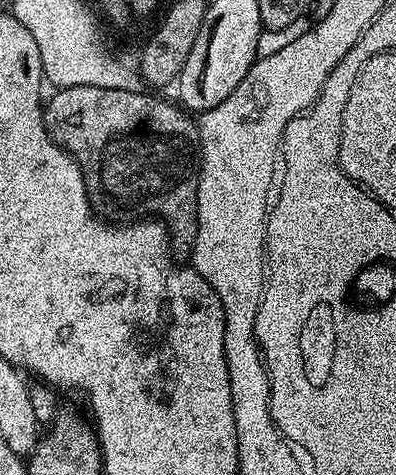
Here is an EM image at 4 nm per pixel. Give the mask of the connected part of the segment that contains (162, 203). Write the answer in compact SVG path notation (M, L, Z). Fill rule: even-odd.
M75 86L58 89L53 93L57 94L51 95L50 98L48 95L47 101L43 106L45 112L45 131L52 136L55 145L60 146L62 150L66 150L75 161L80 162L81 171L85 177L86 186L89 189L90 201L96 207L101 208L107 202L129 202L134 198L138 190L142 190L141 196L145 200L148 199L148 208L157 214L161 214L162 217L160 216L160 219L169 232L169 241L175 247L176 253L178 255L185 254L185 256L192 255L195 236L197 235L197 189L199 188L199 180L201 179L201 141L199 140L199 132L197 131L197 122L194 119L189 119L192 117L180 105L174 104L172 106L171 103L164 102L161 98L152 98L149 92L129 92L112 90L105 87ZM103 158L106 158L105 178L93 178L93 176L99 176L95 170L97 170L97 166L101 164Z

